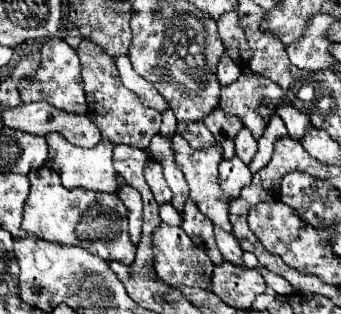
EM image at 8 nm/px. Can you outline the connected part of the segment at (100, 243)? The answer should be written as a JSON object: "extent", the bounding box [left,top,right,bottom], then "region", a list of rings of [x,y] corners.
{"extent":[24,167,136,265],"region":[[[50,167],[30,171],[28,179],[30,195],[24,203],[24,231],[58,245],[78,245],[106,261],[118,261],[124,265],[134,263],[136,245],[128,233],[128,211],[118,195],[88,189],[64,189],[60,175]]]}

